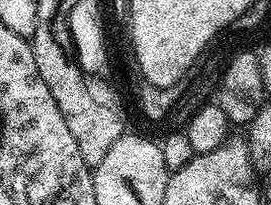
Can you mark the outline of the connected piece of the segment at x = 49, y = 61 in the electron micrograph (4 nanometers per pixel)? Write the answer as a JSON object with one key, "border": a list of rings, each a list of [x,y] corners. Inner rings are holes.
{"border":[[[36,29],[32,38],[32,55],[36,59],[36,71],[40,71],[40,79],[48,83],[48,91],[52,91],[52,99],[56,99],[56,107],[60,107],[60,115],[64,115],[64,123],[68,123],[68,131],[76,138],[76,147],[80,147],[80,155],[84,155],[84,163],[91,167],[98,165],[112,143],[120,139],[124,132],[124,118],[110,113],[106,105],[98,105],[90,93],[86,93],[86,85],[82,85],[82,77],[66,65],[66,57],[62,57],[62,49],[54,45],[55,36],[48,31]]]}

